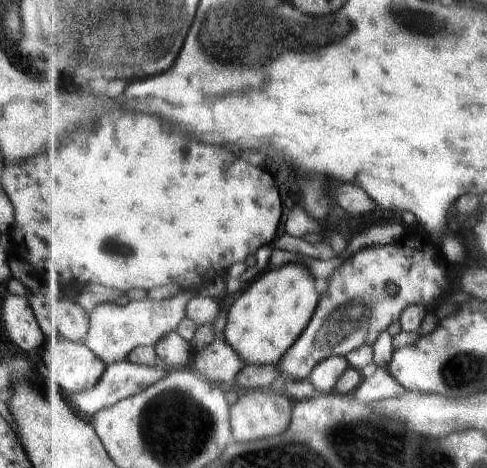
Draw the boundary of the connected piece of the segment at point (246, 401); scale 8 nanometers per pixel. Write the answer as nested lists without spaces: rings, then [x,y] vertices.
[[[272,390],[240,391],[237,402],[232,405],[232,425],[235,441],[241,443],[283,435],[293,421],[296,400],[290,395],[279,395]]]

